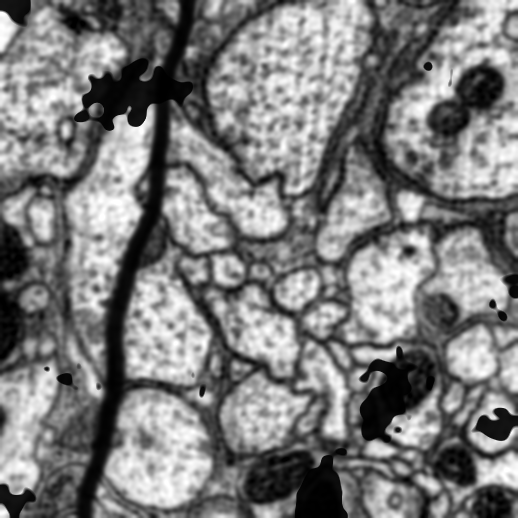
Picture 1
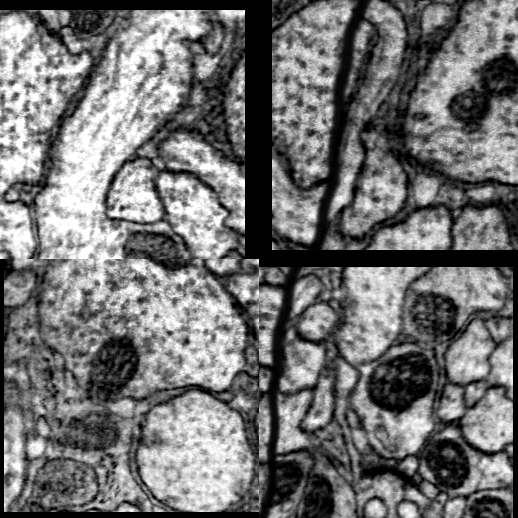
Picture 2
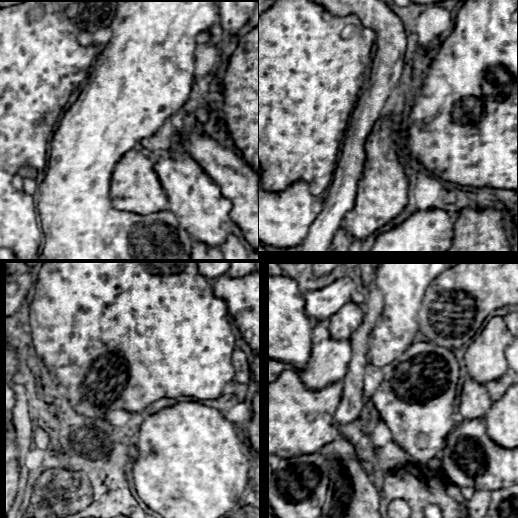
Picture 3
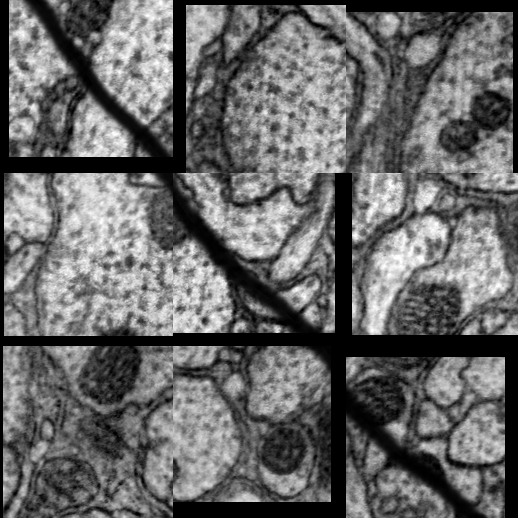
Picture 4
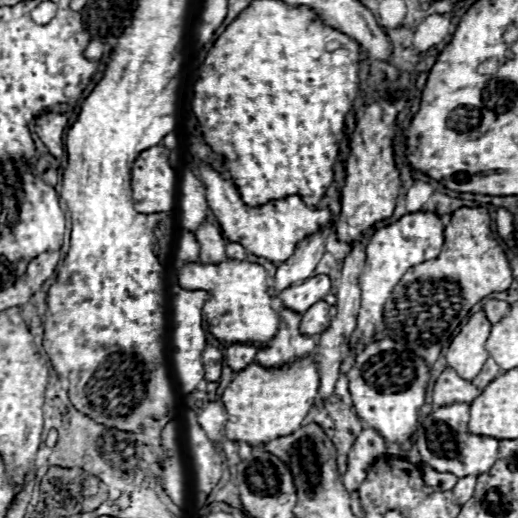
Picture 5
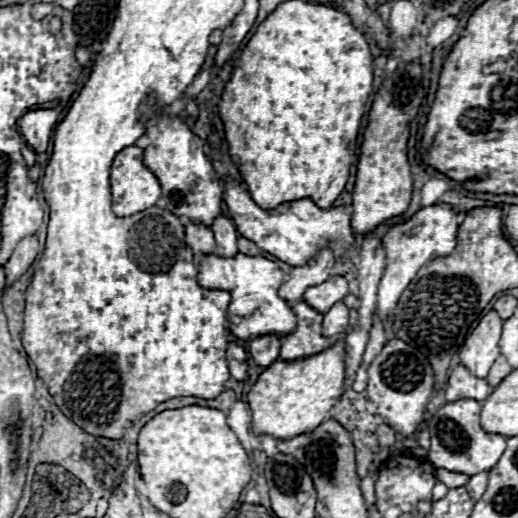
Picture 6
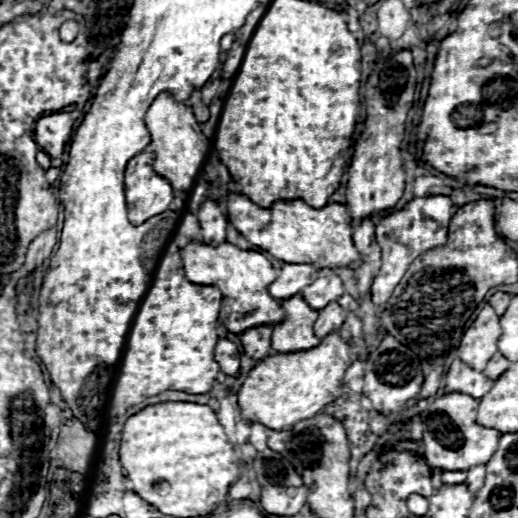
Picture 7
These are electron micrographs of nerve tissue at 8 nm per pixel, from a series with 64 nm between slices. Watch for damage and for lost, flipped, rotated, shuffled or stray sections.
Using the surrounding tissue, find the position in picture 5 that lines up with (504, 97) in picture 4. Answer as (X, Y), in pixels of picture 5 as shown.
(511, 80)

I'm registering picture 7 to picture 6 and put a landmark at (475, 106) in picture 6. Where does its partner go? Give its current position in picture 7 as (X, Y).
(464, 101)

